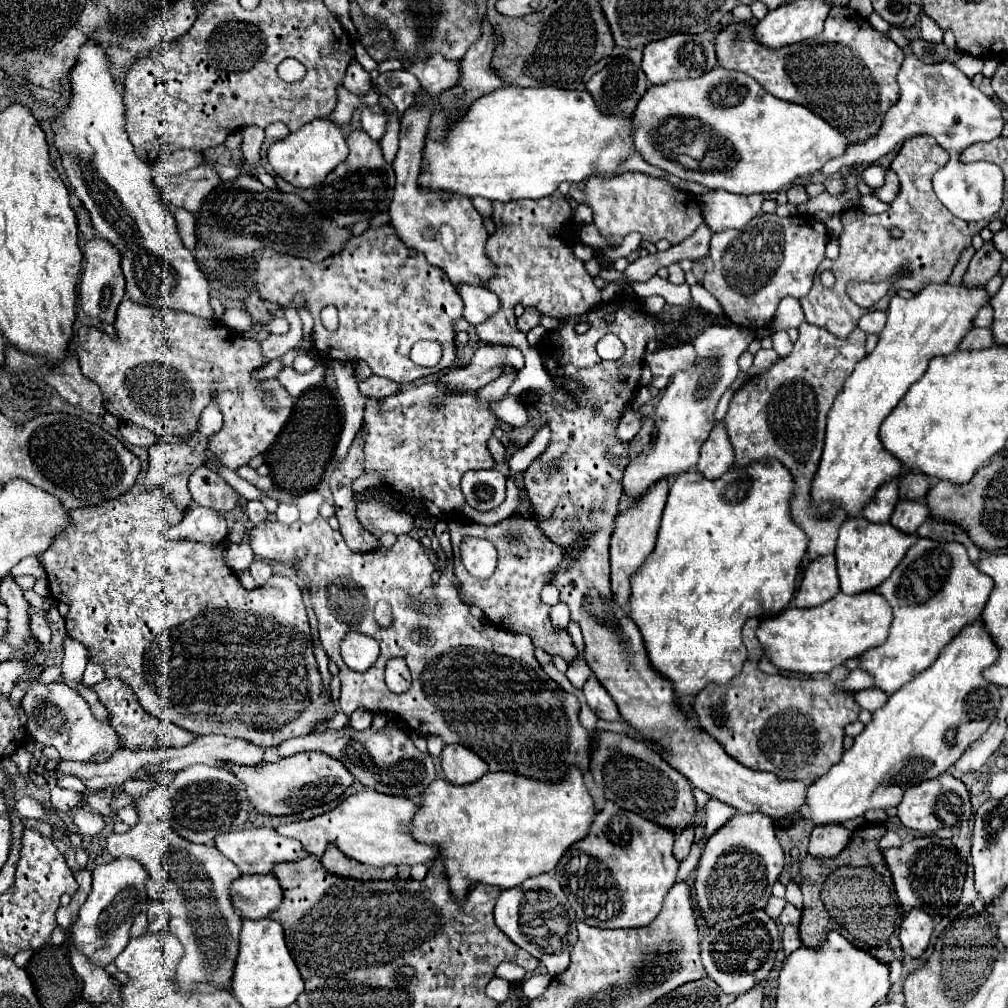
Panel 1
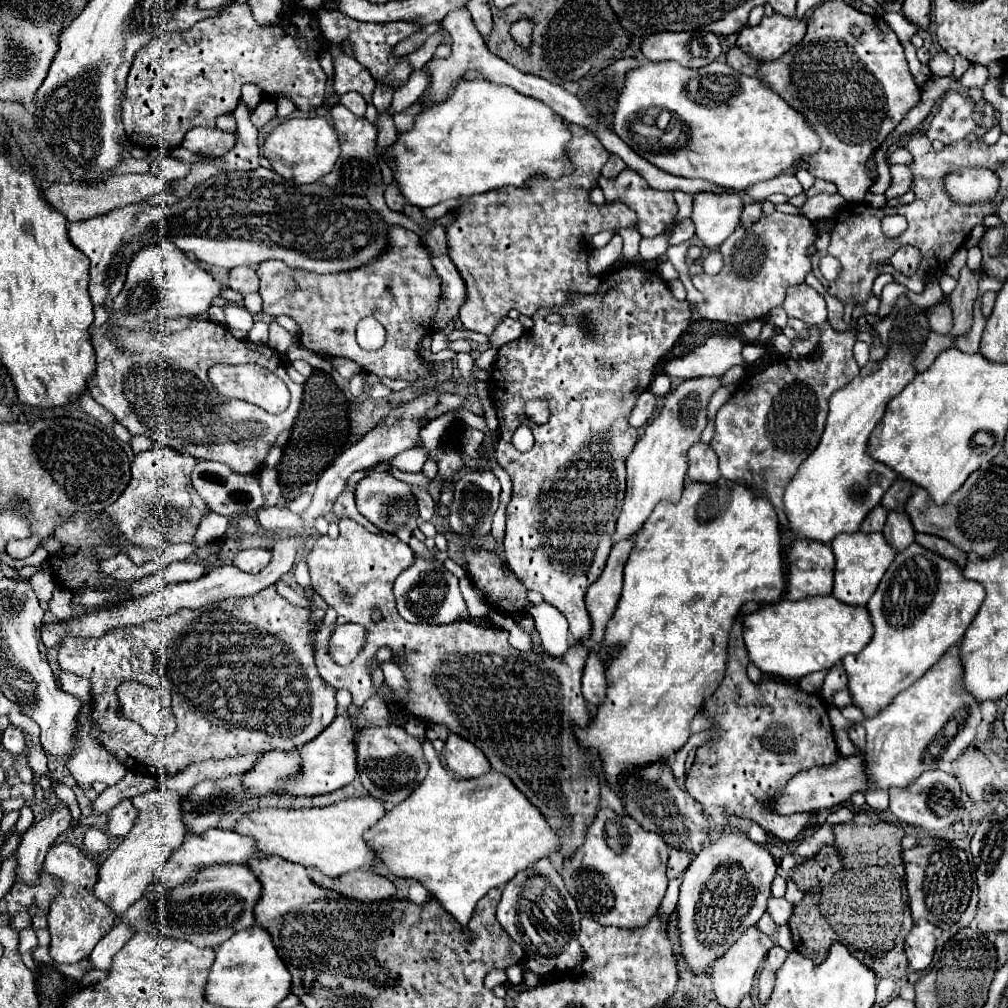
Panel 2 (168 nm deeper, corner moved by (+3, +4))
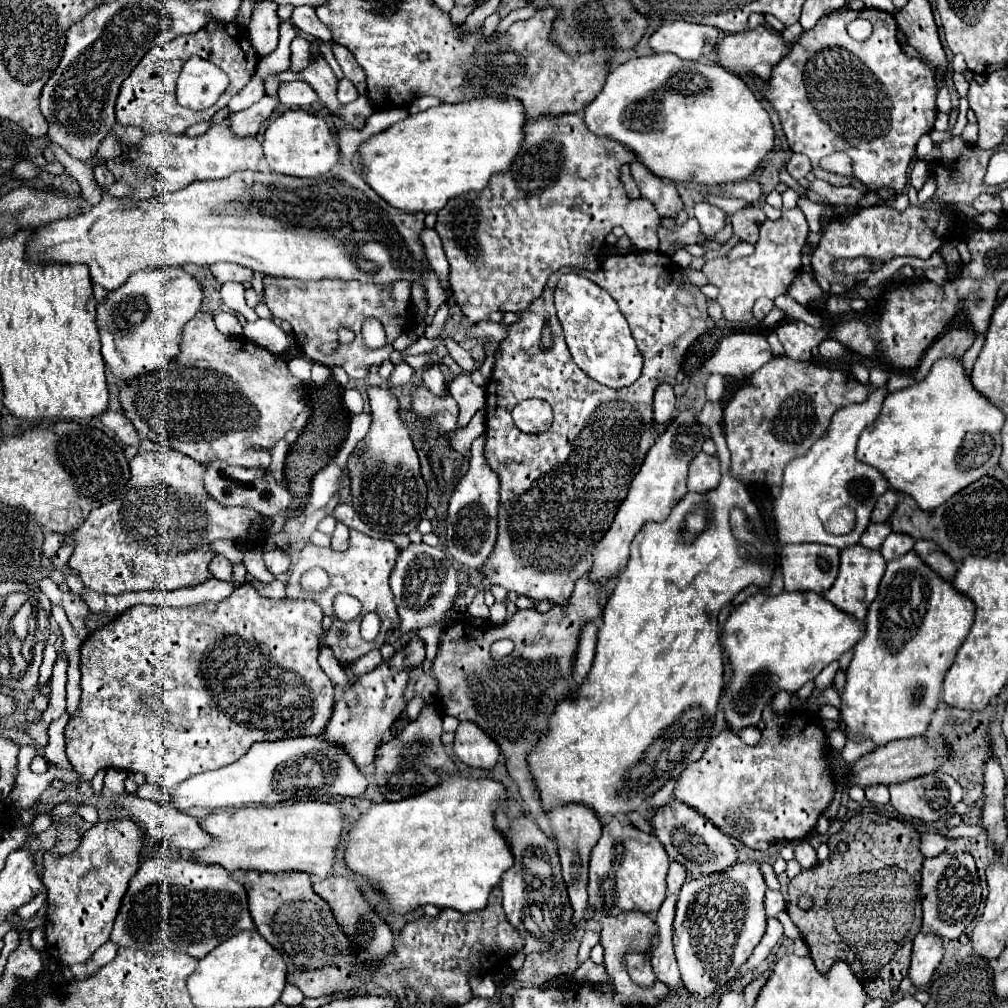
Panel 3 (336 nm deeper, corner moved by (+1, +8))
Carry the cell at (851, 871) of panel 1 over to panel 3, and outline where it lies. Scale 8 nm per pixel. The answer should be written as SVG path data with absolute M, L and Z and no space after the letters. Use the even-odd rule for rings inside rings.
M865 813L851 817L839 833L829 837L829 851L831 853L825 863L805 869L789 881L787 913L791 921L801 929L801 935L809 945L811 959L815 961L819 973L827 973L839 959L847 961L853 973L863 981L869 999L889 1001L897 993L899 983L907 977L911 943L921 931L919 881L925 857L919 851L919 833L913 829L913 825L899 819ZM837 843L847 843L847 851L841 853ZM801 895L813 897L815 905L811 911L801 911L797 907L797 899Z

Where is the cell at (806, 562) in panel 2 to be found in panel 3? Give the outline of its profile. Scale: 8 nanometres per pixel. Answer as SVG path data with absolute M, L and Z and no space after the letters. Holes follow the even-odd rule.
M819 543L785 545L779 563L785 577L785 591L825 593L839 571L839 549Z

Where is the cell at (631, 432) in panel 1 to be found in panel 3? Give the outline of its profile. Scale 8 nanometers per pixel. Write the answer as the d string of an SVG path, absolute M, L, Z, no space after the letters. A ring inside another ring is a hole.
M663 383L655 391L655 421L657 423L669 423L673 419L673 411L675 411L673 387Z

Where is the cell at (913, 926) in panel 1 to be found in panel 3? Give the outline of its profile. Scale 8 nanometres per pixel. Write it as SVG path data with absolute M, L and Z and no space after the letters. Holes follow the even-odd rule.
M919 933L913 941L913 955L909 969L911 983L915 987L927 985L941 961L943 961L943 941L935 935Z

